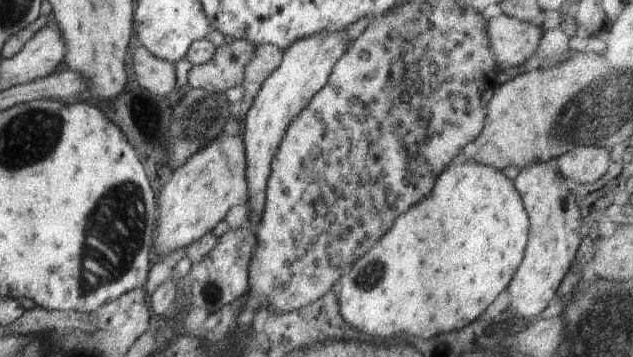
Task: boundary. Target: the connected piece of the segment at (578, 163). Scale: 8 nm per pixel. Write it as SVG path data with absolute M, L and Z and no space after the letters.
M586 145L570 148L559 157L557 170L565 179L573 179L577 184L595 183L609 167L609 151Z

